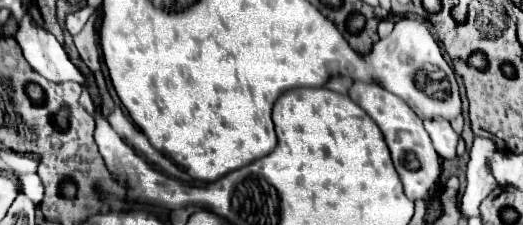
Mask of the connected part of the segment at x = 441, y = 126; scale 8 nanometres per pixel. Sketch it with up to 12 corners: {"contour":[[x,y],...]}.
{"contour":[[426,119],[424,127],[442,159],[456,157],[454,133],[446,119]]}

